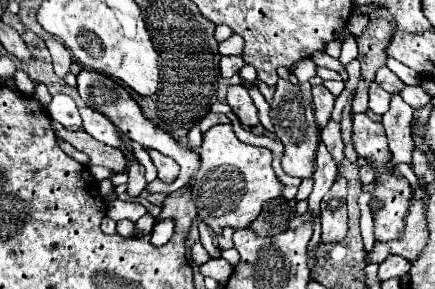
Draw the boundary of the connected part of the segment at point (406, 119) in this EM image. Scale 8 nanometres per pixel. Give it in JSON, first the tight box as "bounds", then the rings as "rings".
{"bounds":[382,94,414,166],"rings":[[[392,94],[390,110],[382,116],[382,126],[386,130],[390,152],[396,164],[404,162],[412,166],[414,140],[410,124],[412,124],[412,106],[408,106],[398,94]]]}

